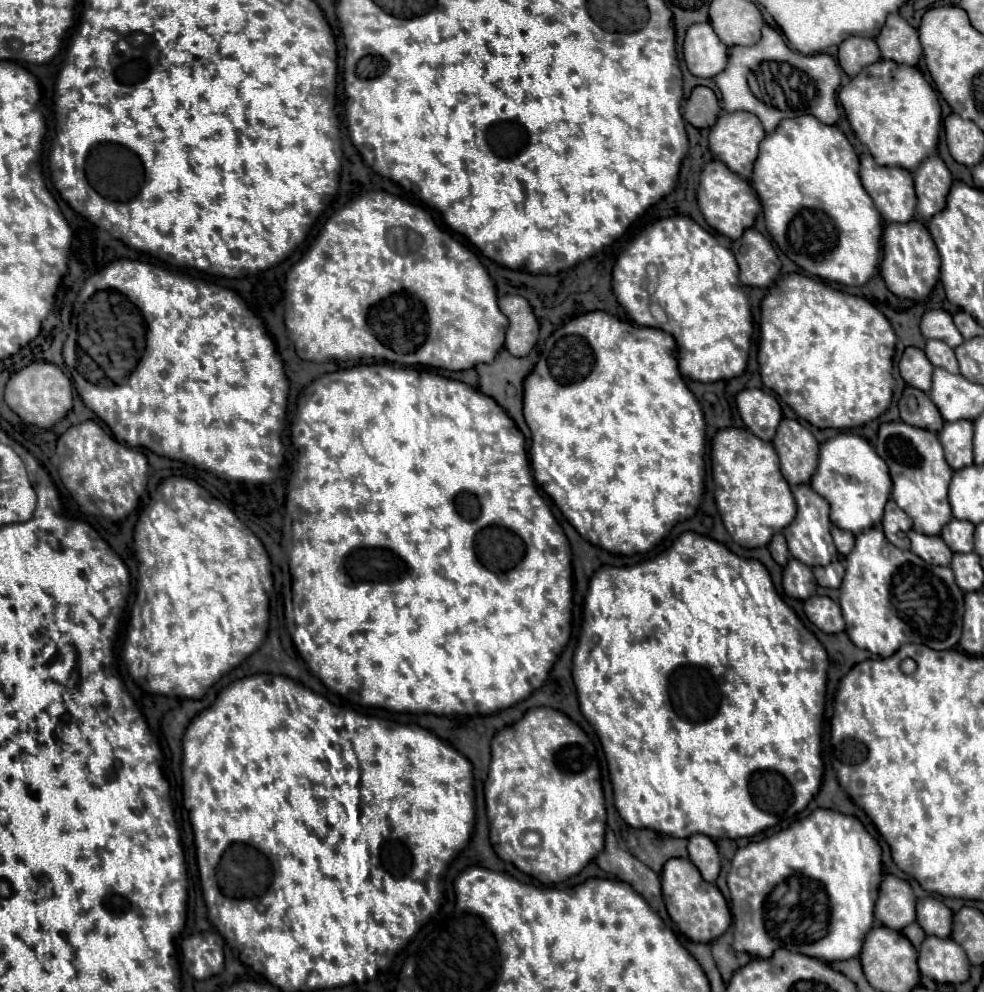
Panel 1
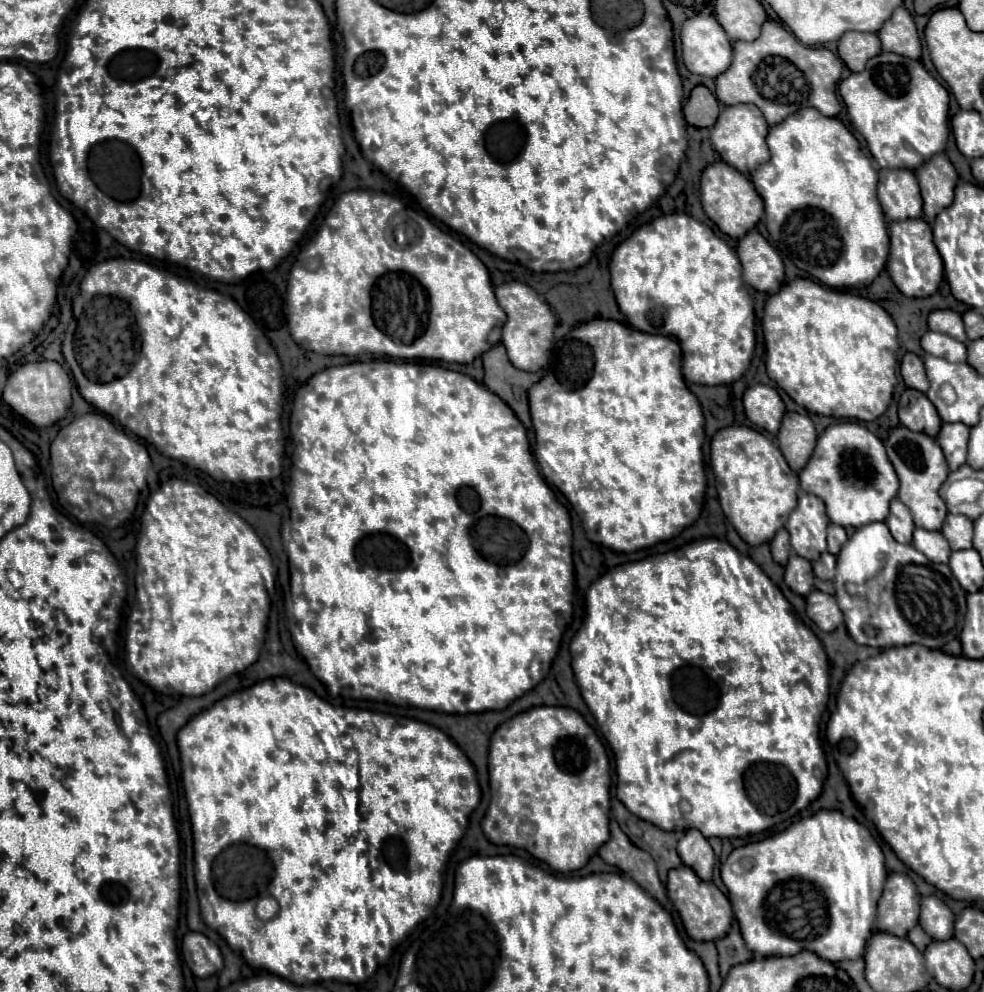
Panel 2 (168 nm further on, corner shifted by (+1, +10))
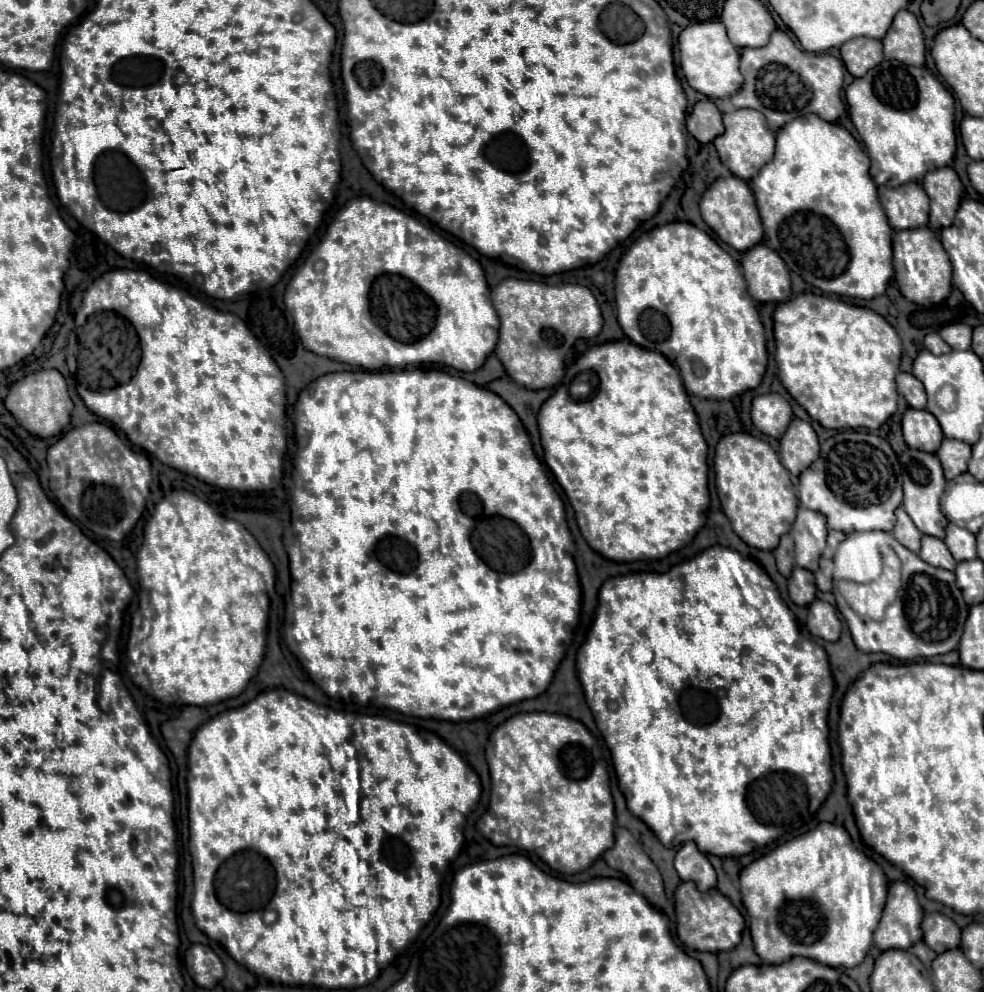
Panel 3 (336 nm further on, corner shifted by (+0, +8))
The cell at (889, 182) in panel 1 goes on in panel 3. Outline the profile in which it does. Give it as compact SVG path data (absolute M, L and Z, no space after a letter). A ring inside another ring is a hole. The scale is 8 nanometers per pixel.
M918 182L902 184L898 188L878 186L878 196L894 230L928 224L928 196Z

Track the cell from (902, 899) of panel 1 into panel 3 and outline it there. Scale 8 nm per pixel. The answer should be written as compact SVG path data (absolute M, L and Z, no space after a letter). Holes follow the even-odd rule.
M892 882L882 920L874 932L874 946L878 950L910 948L922 938L920 924L922 908L914 888L908 882Z

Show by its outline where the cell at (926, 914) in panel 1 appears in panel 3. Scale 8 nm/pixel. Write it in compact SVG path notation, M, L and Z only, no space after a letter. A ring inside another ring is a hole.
M940 912L924 914L922 930L924 930L924 942L934 952L946 952L950 948L958 948L960 944L960 928Z

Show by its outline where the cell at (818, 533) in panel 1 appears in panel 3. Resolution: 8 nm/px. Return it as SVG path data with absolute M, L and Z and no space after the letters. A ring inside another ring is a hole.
M800 506L790 536L794 538L796 564L816 572L818 560L826 546L826 516L822 512Z

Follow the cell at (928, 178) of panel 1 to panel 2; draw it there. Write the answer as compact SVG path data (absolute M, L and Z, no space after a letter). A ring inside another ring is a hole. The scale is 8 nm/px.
M937 154L925 166L915 170L923 196L923 218L933 224L933 218L953 202L953 190L959 180L947 156Z

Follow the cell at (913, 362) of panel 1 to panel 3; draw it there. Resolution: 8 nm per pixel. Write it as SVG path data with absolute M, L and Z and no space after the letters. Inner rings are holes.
M900 372L896 376L898 392L908 400L912 408L926 408L926 390L924 384L910 372Z

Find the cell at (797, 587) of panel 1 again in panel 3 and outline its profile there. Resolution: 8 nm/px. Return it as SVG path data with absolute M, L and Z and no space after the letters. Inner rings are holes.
M796 566L792 570L792 576L788 578L788 594L790 600L798 606L808 606L816 598L816 584L814 574L806 568Z

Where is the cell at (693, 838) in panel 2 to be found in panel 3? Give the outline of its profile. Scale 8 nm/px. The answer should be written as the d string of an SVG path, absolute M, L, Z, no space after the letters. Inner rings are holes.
M694 842L682 844L674 858L674 868L680 880L692 880L700 892L712 890L716 886L716 872L712 864Z

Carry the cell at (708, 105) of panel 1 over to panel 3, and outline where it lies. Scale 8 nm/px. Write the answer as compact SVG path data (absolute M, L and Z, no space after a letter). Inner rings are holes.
M700 100L696 102L694 110L690 112L686 120L688 132L698 140L698 142L712 142L714 136L722 134L722 112L716 108L714 102L710 100Z

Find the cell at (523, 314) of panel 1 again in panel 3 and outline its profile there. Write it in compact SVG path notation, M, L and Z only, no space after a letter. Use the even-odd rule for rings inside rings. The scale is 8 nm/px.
M506 278L492 290L492 304L502 322L496 354L506 374L518 384L528 388L556 386L564 372L564 358L570 354L574 342L578 338L594 338L602 328L602 314L594 294L588 288L576 286L576 284L564 284L558 288L558 286L548 286L544 282Z

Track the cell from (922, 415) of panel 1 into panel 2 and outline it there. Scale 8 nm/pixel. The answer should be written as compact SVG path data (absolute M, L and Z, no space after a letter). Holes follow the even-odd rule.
M905 390L899 400L899 420L905 428L929 434L935 438L941 430L941 418L935 406L923 392Z

